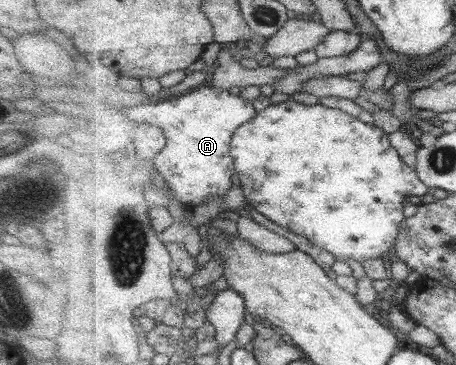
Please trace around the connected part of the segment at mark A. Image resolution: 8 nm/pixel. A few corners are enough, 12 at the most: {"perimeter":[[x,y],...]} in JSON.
{"perimeter":[[203,86],[135,119],[163,129],[154,168],[181,203],[222,198],[252,101]]}

